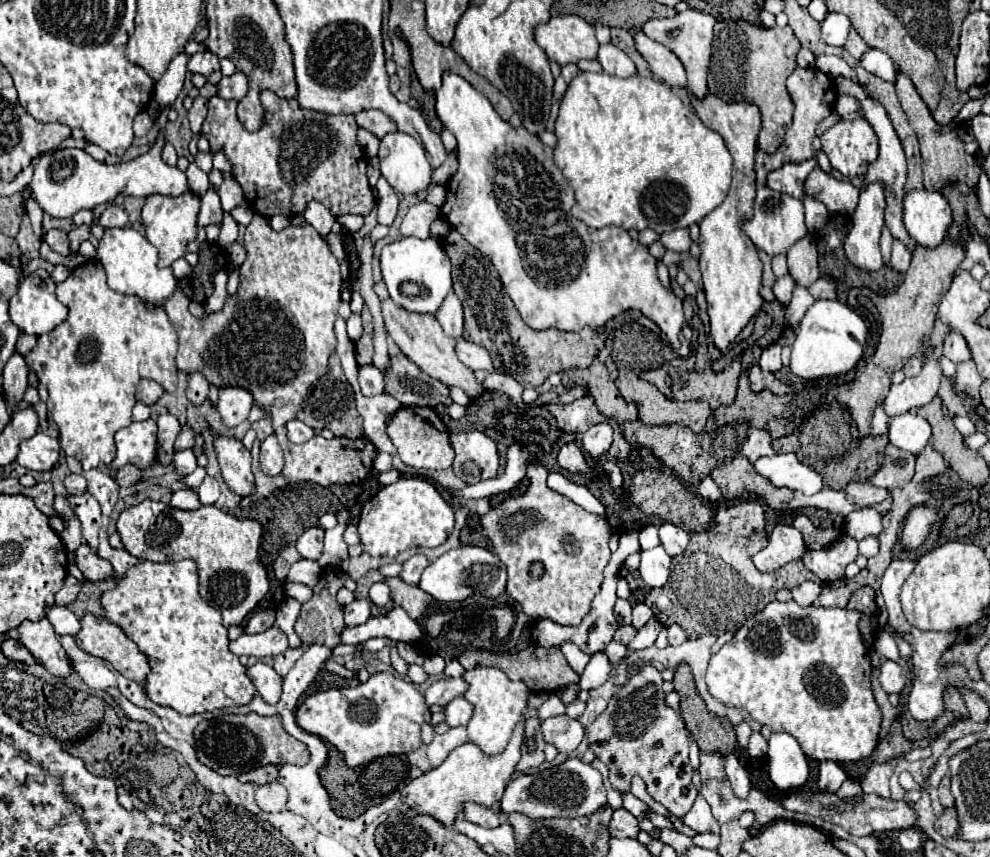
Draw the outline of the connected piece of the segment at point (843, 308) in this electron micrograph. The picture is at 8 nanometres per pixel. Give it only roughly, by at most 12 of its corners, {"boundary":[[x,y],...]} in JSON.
{"boundary":[[838,299],[806,311],[790,371],[802,379],[848,373],[868,327]]}

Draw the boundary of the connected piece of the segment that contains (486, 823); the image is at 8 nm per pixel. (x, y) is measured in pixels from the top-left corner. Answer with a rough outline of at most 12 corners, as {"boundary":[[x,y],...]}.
{"boundary":[[464,803],[464,817],[470,823],[490,827],[500,825],[498,813]]}

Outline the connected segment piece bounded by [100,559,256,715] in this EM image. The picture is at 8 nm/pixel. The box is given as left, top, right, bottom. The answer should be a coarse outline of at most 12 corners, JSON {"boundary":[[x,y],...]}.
{"boundary":[[138,561],[104,617],[148,657],[154,703],[194,715],[256,687],[198,567]]}

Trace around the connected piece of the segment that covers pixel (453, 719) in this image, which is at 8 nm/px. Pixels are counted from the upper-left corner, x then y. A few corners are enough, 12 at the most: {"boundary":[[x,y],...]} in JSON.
{"boundary":[[456,697],[444,709],[450,727],[466,725],[472,705]]}

